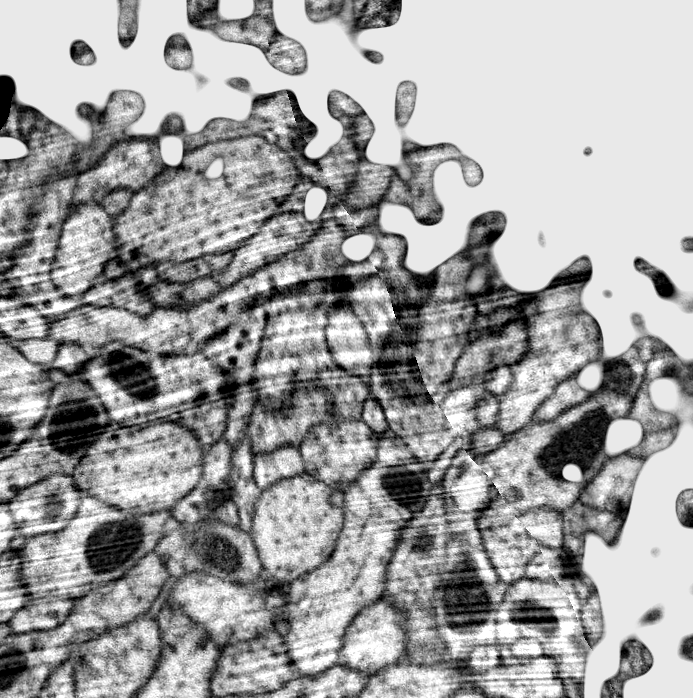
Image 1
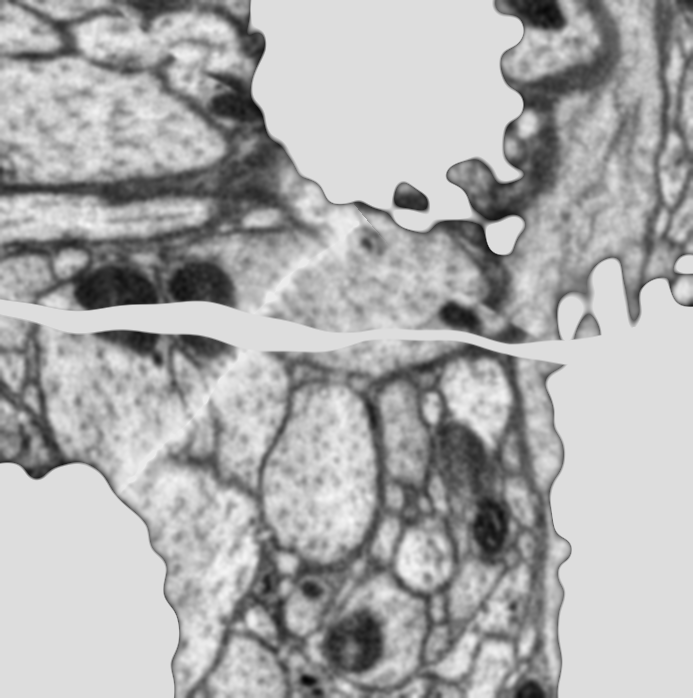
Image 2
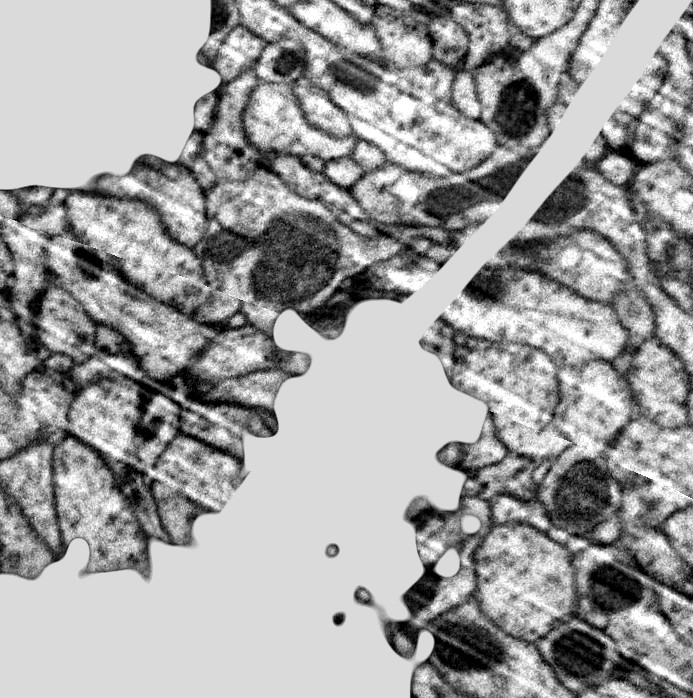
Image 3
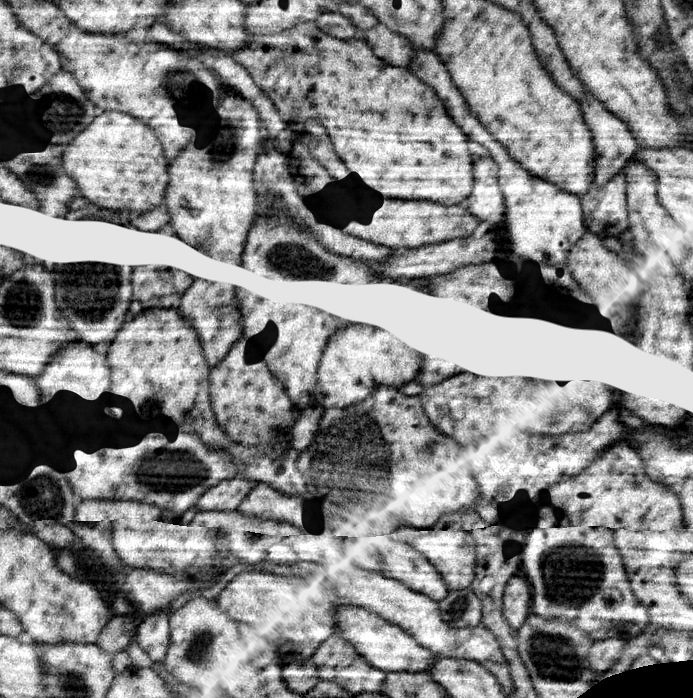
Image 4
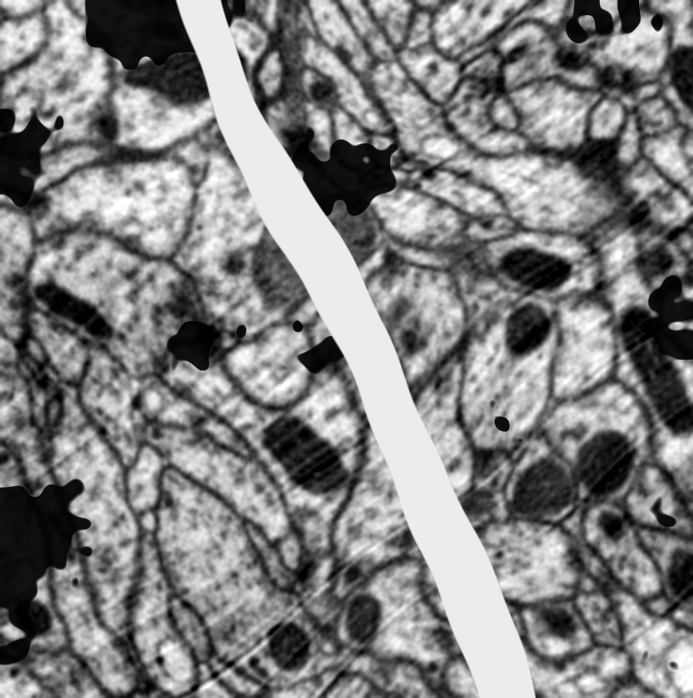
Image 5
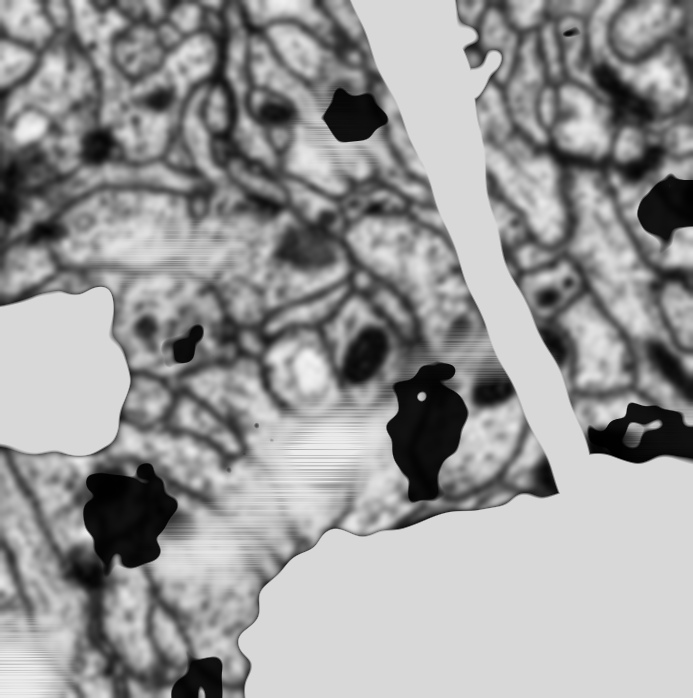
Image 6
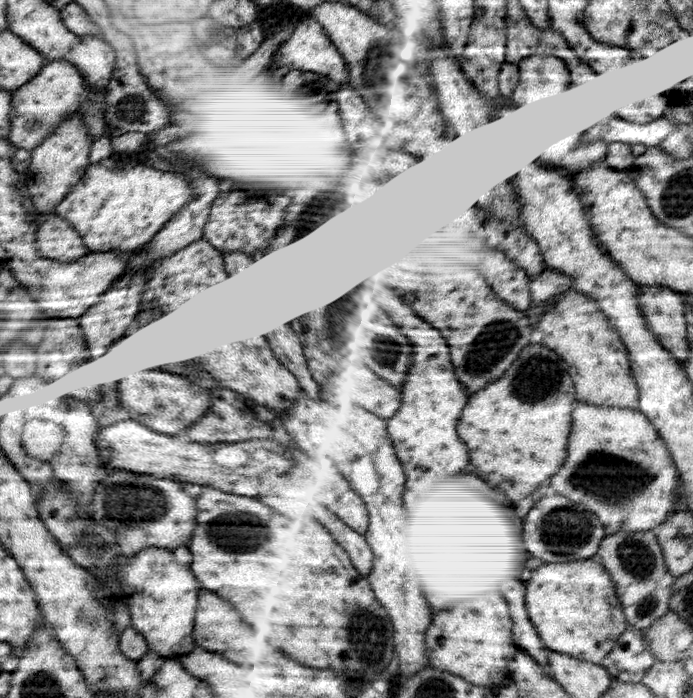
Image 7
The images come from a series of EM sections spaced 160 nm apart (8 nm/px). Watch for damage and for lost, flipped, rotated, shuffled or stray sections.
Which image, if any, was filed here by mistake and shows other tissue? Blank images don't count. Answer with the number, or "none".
2

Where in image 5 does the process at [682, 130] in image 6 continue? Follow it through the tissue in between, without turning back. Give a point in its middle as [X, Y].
[655, 115]

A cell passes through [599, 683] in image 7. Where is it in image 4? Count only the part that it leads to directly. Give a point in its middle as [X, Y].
[56, 113]

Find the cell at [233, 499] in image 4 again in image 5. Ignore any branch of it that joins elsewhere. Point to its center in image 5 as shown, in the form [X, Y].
[485, 229]

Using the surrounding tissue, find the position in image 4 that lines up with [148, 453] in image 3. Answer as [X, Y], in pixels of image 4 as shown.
[494, 183]

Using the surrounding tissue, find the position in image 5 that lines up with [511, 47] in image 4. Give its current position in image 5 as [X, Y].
[92, 580]

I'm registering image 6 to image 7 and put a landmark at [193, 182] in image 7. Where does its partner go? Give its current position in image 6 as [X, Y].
[180, 207]

